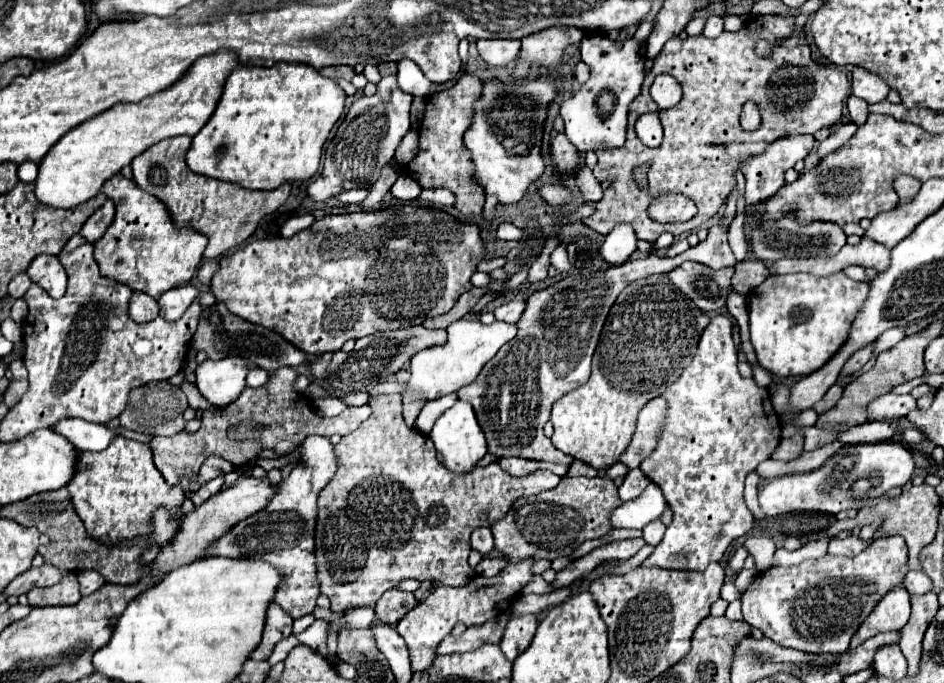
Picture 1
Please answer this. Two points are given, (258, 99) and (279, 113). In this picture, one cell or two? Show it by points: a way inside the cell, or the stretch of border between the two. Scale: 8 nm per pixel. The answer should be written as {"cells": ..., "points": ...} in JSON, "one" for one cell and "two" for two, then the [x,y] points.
{"cells":"one","points":[[268,105]]}

